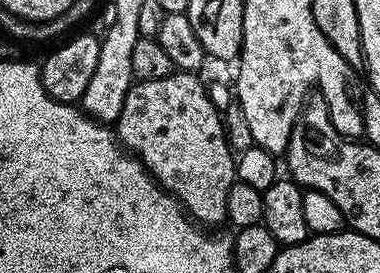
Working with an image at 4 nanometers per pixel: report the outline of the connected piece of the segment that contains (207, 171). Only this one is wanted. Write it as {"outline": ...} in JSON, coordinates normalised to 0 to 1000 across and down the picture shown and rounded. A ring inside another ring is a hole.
{"outline":[[[461,256],[439,286],[358,297],[324,374],[303,480],[318,538],[379,601],[403,656],[471,736],[521,824],[582,828],[595,817],[597,711],[608,711],[618,667],[618,557],[603,546],[584,414],[555,374],[547,319],[537,304],[529,311],[529,286],[505,264]]]}

